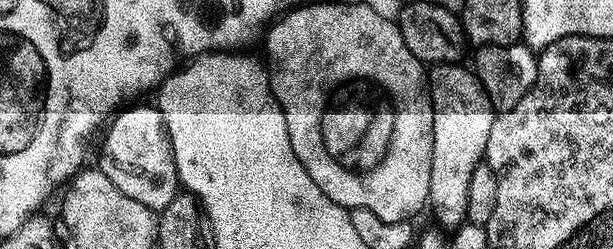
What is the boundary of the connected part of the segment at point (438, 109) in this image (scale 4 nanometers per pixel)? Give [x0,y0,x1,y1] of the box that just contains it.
[426,62,497,230]

